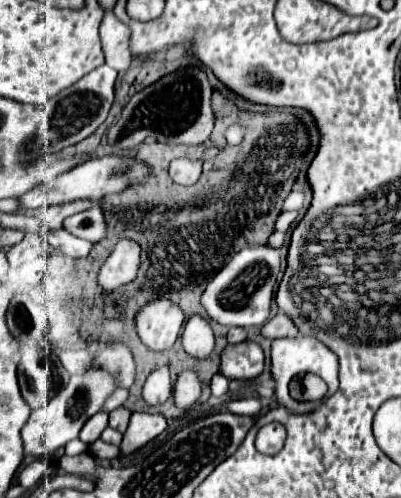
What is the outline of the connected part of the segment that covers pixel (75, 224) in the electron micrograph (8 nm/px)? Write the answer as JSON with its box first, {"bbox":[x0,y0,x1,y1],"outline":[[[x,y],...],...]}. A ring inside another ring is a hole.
{"bbox":[63,206,105,242],"outline":[[[93,206],[85,212],[79,212],[75,216],[69,216],[63,220],[63,228],[67,232],[71,232],[77,238],[89,240],[89,242],[97,242],[105,236],[105,218],[103,212],[99,210],[99,206]]]}

